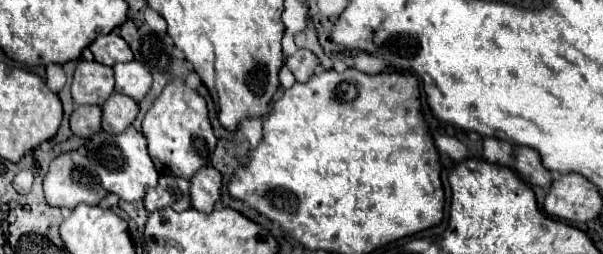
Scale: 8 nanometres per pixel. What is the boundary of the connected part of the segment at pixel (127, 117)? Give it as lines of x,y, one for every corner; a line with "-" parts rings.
114,92
112,98
104,102
102,112
102,130
108,134
122,134
136,120
138,104
132,98

